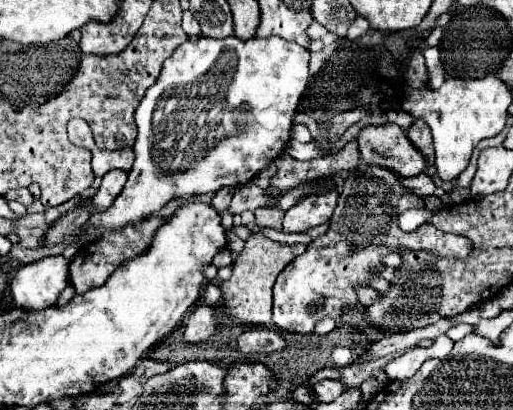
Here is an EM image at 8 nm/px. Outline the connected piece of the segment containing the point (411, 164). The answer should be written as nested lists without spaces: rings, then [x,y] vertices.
[[[388,123],[384,127],[366,127],[358,135],[360,155],[364,163],[380,165],[392,169],[400,177],[410,177],[424,173],[426,161],[418,149],[412,147],[406,133],[396,125]]]

